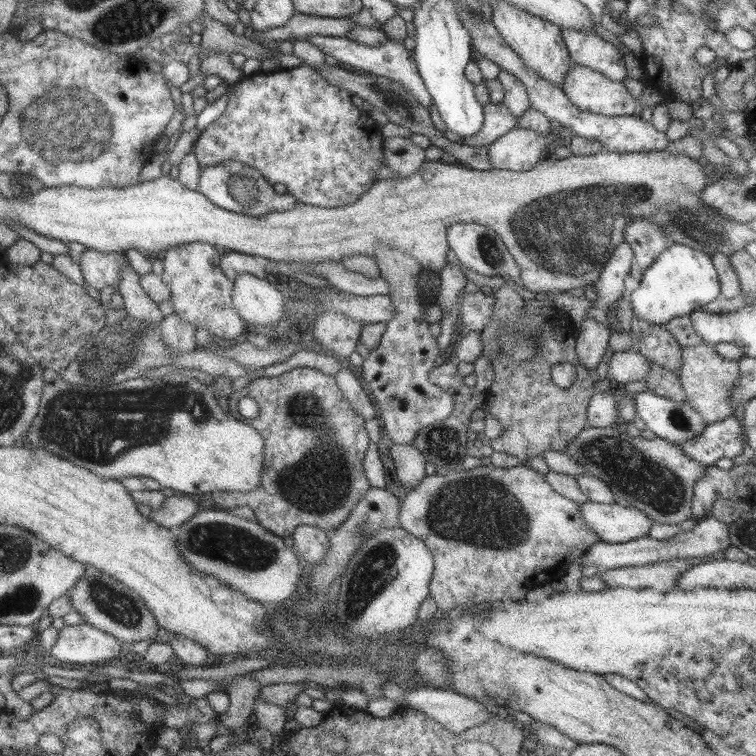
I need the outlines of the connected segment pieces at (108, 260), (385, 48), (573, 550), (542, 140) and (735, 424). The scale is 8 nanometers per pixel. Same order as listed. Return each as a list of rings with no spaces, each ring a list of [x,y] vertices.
[[[85,249],[79,259],[84,282],[97,290],[109,285],[117,284],[121,267],[129,261],[123,251],[99,252],[93,249]]]
[[[307,34],[304,41],[319,48],[321,52],[323,52],[323,55],[333,57],[337,63],[349,64],[349,66],[359,68],[365,73],[383,76],[384,78],[389,78],[392,82],[397,82],[425,109],[429,109],[430,106],[433,105],[433,101],[427,93],[420,75],[417,73],[414,53],[410,47],[407,48],[407,46],[405,46],[406,44],[399,44],[399,42],[388,39],[380,46],[366,46],[365,44],[358,44],[353,40],[349,40],[346,36],[321,36],[318,34]]]
[[[480,465],[472,469],[457,468],[455,470],[449,470],[445,475],[437,475],[436,473],[433,475],[424,475],[417,486],[411,490],[407,490],[397,511],[398,526],[408,534],[421,540],[433,556],[434,570],[433,574],[431,574],[431,580],[429,580],[428,595],[435,601],[436,608],[441,614],[456,606],[469,610],[475,607],[485,606],[483,602],[497,602],[497,600],[505,600],[505,598],[523,598],[535,586],[545,585],[546,583],[551,584],[555,580],[561,580],[568,565],[571,565],[577,558],[579,559],[588,547],[598,542],[598,537],[595,535],[595,532],[592,532],[585,525],[584,519],[581,517],[581,513],[579,513],[579,505],[577,505],[577,502],[555,492],[551,488],[551,485],[545,481],[543,474],[539,470],[525,467],[525,465],[509,468]]]
[[[514,127],[487,145],[487,158],[493,169],[523,172],[544,158],[546,148],[547,136]]]
[[[727,416],[723,420],[715,423],[707,423],[705,428],[701,428],[701,432],[687,442],[675,444],[679,447],[681,452],[691,460],[695,460],[705,466],[713,465],[719,458],[734,458],[741,454],[743,450],[743,440],[741,439],[741,432],[743,432],[738,416]]]

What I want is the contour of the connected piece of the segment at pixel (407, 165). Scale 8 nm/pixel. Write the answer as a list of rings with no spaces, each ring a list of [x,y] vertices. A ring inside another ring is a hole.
[[[393,136],[382,141],[385,166],[393,173],[391,180],[413,174],[425,161],[424,149],[411,143],[409,137]]]

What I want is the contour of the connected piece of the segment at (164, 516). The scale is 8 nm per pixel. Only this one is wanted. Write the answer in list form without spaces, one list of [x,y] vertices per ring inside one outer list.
[[[176,494],[165,497],[157,510],[152,510],[148,517],[152,522],[169,530],[183,525],[190,520],[200,507],[195,497],[186,494]]]

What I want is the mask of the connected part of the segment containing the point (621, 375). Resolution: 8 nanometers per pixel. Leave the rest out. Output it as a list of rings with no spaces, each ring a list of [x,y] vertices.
[[[634,351],[613,352],[607,361],[607,377],[613,384],[645,380],[649,371],[649,362],[641,353]]]

